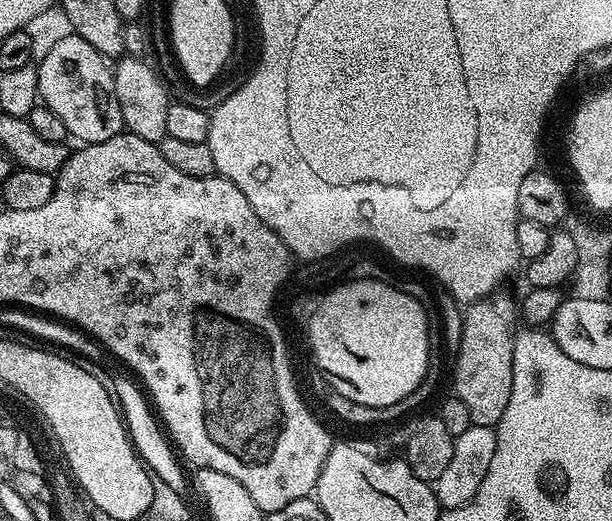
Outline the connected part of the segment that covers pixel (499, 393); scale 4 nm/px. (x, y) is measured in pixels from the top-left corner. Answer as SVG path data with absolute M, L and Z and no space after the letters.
M494 293L477 299L464 308L461 321L461 344L455 348L457 364L453 367L453 391L467 405L470 421L475 427L496 428L507 409L507 401L511 401L513 388L513 354L519 334L519 303L509 295Z

